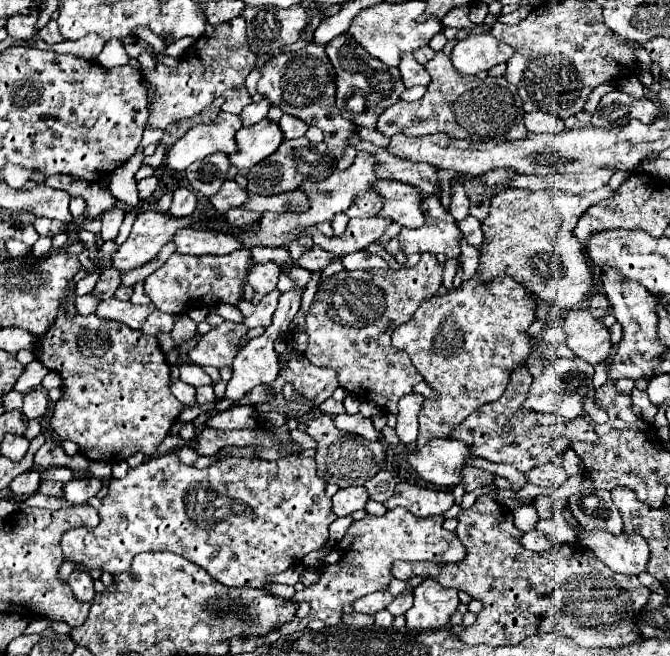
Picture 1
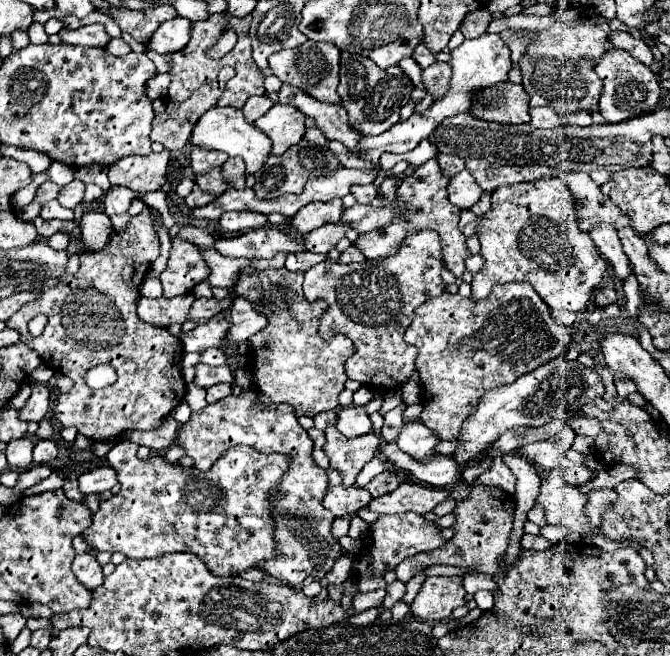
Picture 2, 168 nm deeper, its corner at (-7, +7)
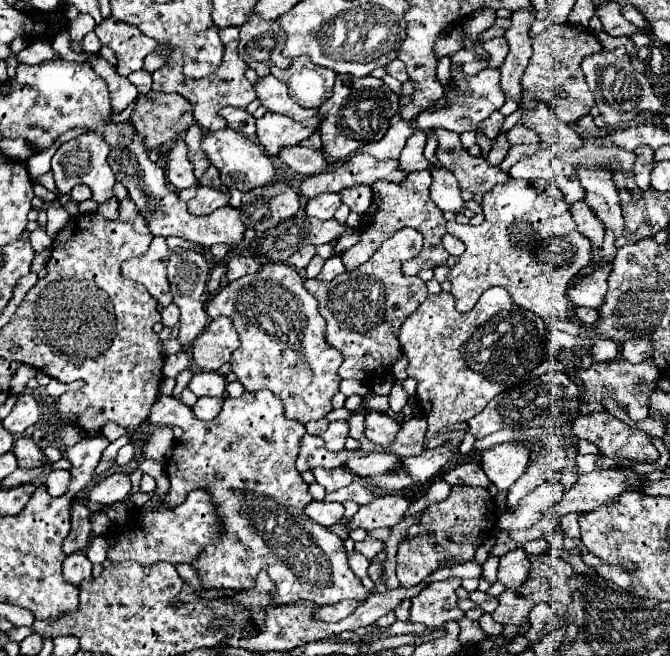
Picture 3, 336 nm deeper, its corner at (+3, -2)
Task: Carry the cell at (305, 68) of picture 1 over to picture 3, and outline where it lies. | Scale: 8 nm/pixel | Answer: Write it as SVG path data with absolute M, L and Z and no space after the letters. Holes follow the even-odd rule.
M296 57L292 65L282 71L272 67L272 75L286 83L290 97L306 109L318 109L332 95L336 73L326 67L310 63L308 57Z

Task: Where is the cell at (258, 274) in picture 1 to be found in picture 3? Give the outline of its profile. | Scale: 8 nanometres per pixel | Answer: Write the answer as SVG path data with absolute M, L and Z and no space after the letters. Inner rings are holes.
M234 255L228 261L228 271L226 277L228 281L236 281L248 273L256 273L260 269L260 263L256 263L252 257L244 257L244 255Z

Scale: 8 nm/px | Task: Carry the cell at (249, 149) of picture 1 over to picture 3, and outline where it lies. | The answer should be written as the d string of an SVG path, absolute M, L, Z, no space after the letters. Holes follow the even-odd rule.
M268 111L264 117L256 121L256 127L258 127L256 137L262 149L268 155L274 155L276 151L280 151L280 147L298 145L300 141L308 139L320 127L320 119L322 119L320 115L314 115L306 121L292 121L286 115Z

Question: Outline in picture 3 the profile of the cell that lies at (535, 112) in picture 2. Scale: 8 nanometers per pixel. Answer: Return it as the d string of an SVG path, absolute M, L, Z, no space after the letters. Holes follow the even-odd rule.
M514 125L510 131L508 131L508 143L514 147L514 145L528 145L528 143L540 143L540 137L528 129L528 127L522 127L522 125Z

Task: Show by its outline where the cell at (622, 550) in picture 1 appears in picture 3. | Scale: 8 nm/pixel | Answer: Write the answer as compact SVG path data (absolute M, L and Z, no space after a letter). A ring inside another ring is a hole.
M542 483L528 495L524 495L514 511L504 511L500 515L500 527L502 529L524 529L530 527L540 519L542 513L548 511L550 505L558 503L558 499L564 495L562 483Z

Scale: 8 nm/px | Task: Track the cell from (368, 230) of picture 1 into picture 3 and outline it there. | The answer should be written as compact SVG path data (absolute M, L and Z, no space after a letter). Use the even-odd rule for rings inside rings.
M304 245L302 249L298 249L292 257L288 257L288 265L290 267L294 267L294 269L298 269L298 271L304 271L306 269L306 265L310 263L310 259L316 255L316 251L314 251L314 247L312 245Z

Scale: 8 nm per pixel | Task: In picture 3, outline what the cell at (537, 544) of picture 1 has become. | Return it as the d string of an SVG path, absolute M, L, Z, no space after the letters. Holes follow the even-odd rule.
M514 549L508 551L506 555L500 557L500 565L498 565L498 581L506 587L518 587L526 581L526 575L530 571L530 561L526 559L524 549Z

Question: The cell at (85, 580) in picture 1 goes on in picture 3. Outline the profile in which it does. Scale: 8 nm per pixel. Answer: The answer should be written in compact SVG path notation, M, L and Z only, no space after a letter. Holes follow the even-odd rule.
M76 551L64 559L62 571L64 571L64 579L78 587L78 583L92 577L92 563L88 561L88 557L82 551Z

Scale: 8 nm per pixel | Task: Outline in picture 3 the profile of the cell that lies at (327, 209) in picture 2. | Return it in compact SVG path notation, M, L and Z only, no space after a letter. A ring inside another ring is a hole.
M322 193L314 199L308 201L306 207L306 215L308 217L316 217L316 219L332 219L334 211L340 207L340 195L338 193Z

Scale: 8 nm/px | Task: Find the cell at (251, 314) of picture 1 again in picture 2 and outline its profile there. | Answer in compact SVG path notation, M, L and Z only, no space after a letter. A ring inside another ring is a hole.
M238 296L232 302L230 318L232 318L232 326L228 330L230 344L240 344L240 342L248 340L250 336L254 336L258 330L262 330L268 324L268 318L264 314L260 314L254 308L254 302L250 302L244 296Z

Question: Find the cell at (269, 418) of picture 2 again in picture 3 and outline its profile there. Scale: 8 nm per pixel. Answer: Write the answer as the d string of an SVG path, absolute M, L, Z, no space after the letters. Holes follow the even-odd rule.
M260 389L260 391L256 391L256 393L244 391L244 395L240 395L240 397L226 397L220 415L218 415L216 419L208 421L208 423L196 421L196 417L192 415L192 409L190 409L188 405L180 403L178 399L174 399L174 397L158 397L156 403L152 405L152 411L150 411L148 421L150 421L152 425L178 425L178 427L184 429L184 435L182 435L182 437L176 441L176 445L174 445L172 457L166 461L166 471L168 471L170 485L172 485L172 487L170 487L170 493L166 495L166 505L168 505L168 507L178 507L178 505L182 505L182 503L186 501L186 497L188 497L190 491L204 489L204 491L212 497L212 503L214 503L216 509L218 509L218 521L220 521L220 525L224 525L224 527L222 527L222 537L220 537L220 541L214 543L212 547L202 549L200 559L196 559L196 561L192 563L192 567L196 569L196 573L198 573L200 583L202 583L204 589L248 589L248 587L254 585L258 571L264 569L264 571L268 571L268 575L272 577L272 581L274 581L276 587L278 587L274 599L276 599L280 605L298 603L298 601L310 601L310 603L314 603L314 605L332 605L332 603L338 603L338 601L342 601L342 599L354 599L354 601L364 601L364 599L368 599L368 595L370 595L372 591L368 591L368 589L362 585L362 581L352 573L352 569L350 569L350 565L348 565L348 559L346 559L344 541L342 541L338 535L334 535L330 529L320 527L316 521L312 521L312 519L308 519L308 517L304 515L304 507L312 501L312 495L310 495L310 491L308 491L308 483L302 479L300 471L296 471L294 463L296 463L296 455L298 455L298 451L300 451L300 437L306 433L306 429L304 429L302 423L290 421L290 419L284 417L284 407L282 407L280 399L276 399L276 395L272 395L268 389Z

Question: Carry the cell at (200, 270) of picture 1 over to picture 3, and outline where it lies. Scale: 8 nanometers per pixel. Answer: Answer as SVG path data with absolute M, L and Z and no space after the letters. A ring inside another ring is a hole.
M154 237L148 251L142 257L128 259L122 263L122 275L136 283L142 283L148 289L148 293L158 299L162 307L168 307L172 303L172 295L166 277L166 265L168 265L166 239Z

